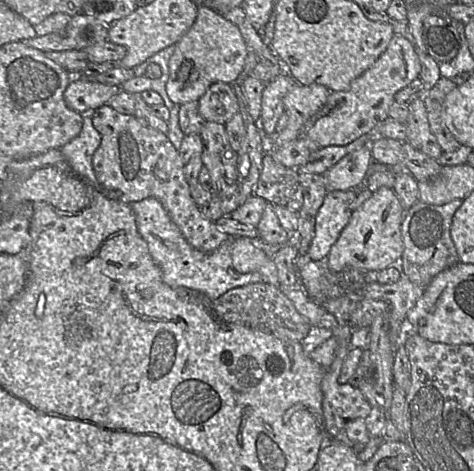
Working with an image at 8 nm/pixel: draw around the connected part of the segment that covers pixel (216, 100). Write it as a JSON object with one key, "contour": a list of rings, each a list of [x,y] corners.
{"contour":[[[213,83],[198,100],[199,112],[206,121],[225,124],[240,110],[232,84]]]}

